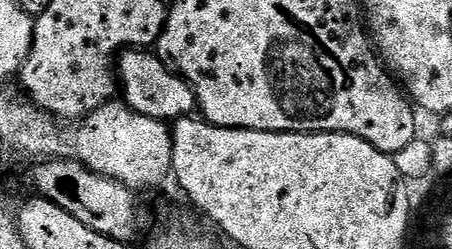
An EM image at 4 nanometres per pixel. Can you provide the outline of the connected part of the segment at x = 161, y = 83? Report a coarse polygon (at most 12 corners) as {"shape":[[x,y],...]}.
{"shape":[[148,50],[116,62],[123,101],[173,122],[197,109],[194,88]]}

